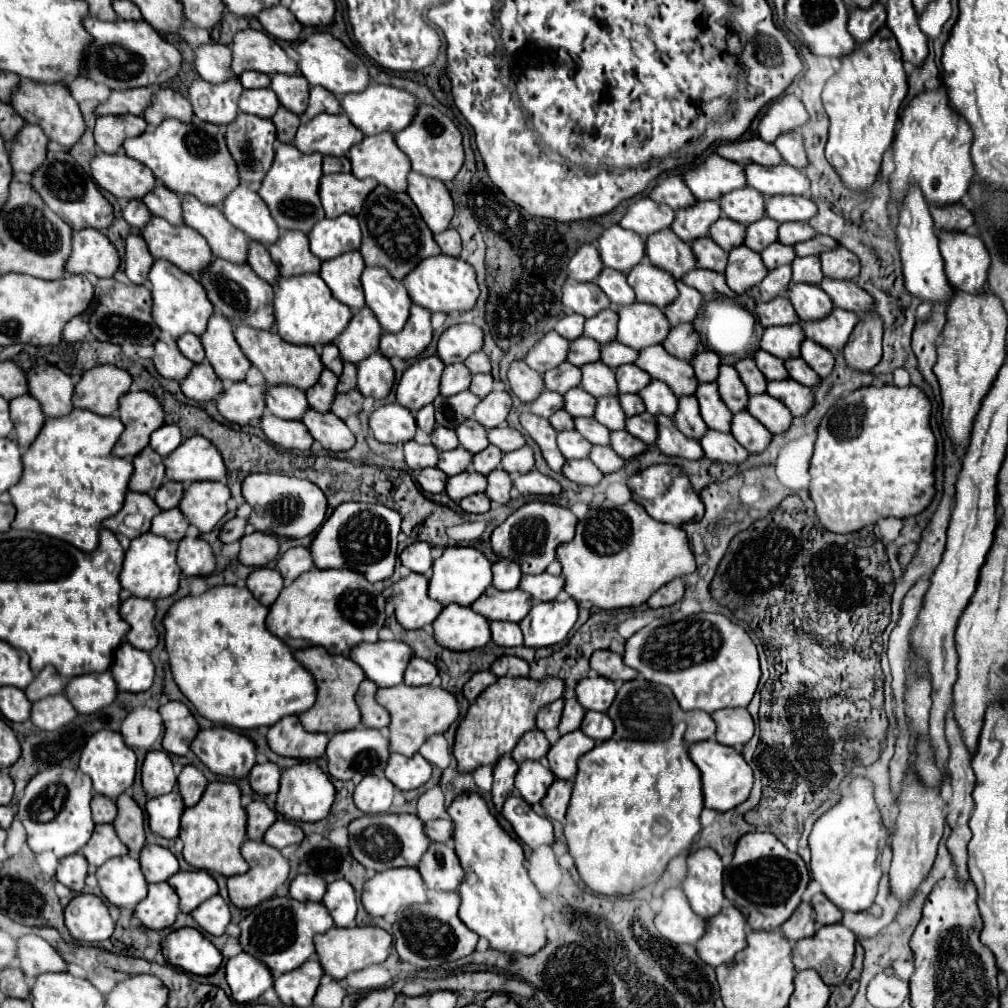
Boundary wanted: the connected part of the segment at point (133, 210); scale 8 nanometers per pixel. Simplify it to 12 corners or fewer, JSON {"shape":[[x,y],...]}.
{"shape":[[131,200],[123,218],[135,228],[145,228],[151,212],[141,200]]}

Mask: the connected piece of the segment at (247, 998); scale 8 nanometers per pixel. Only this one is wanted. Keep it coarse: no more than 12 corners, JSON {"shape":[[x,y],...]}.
{"shape":[[257,958],[227,960],[227,984],[239,1004],[255,1002],[273,986]]}

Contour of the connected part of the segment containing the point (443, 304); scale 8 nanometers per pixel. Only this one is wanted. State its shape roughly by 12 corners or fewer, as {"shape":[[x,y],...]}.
{"shape":[[433,256],[403,280],[413,304],[465,312],[479,298],[475,270]]}

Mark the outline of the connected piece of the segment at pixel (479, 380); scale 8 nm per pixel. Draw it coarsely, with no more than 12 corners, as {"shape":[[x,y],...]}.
{"shape":[[475,374],[469,390],[485,398],[493,390],[491,374]]}

